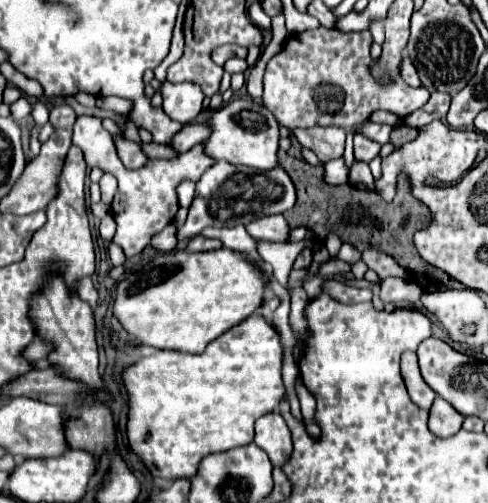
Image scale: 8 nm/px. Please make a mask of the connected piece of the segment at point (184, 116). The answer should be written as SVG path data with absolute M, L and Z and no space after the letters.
M165 81L161 85L161 95L163 95L163 111L167 113L167 117L183 125L191 123L199 115L201 103L205 99L199 85L189 81L177 85Z

